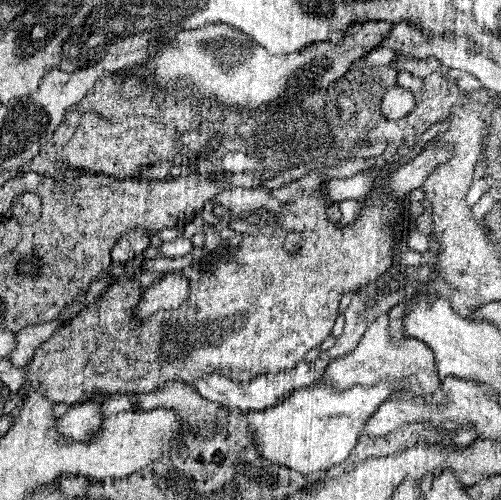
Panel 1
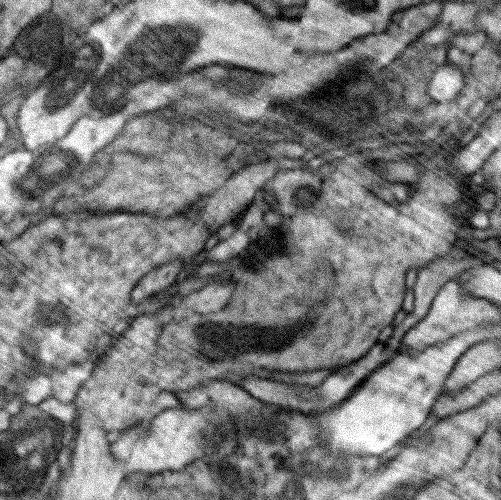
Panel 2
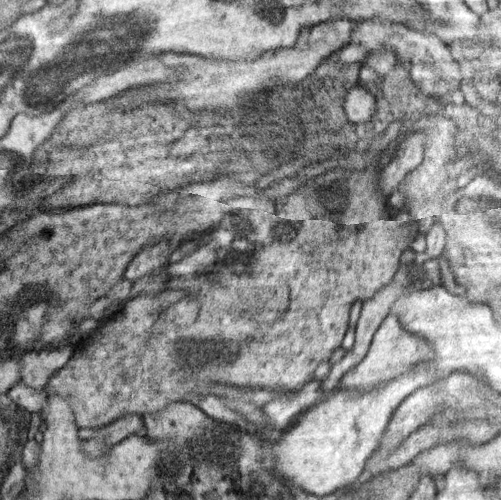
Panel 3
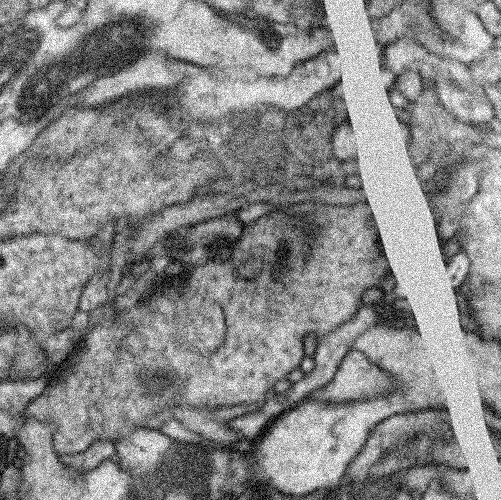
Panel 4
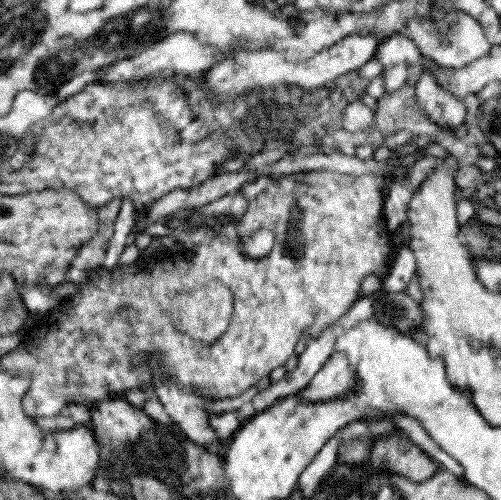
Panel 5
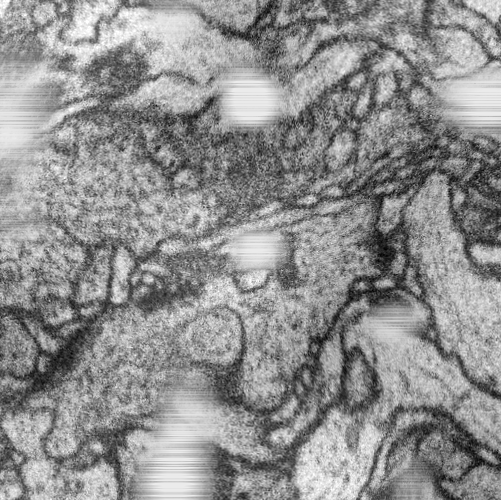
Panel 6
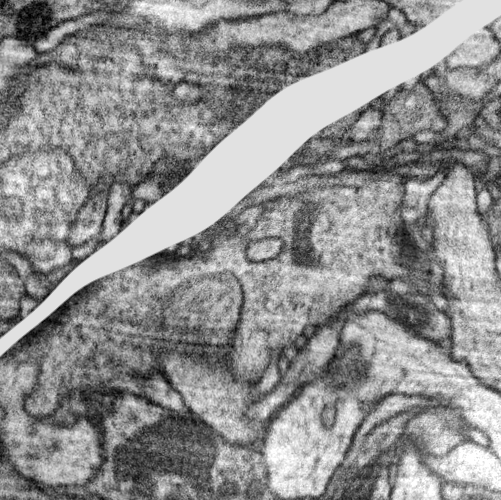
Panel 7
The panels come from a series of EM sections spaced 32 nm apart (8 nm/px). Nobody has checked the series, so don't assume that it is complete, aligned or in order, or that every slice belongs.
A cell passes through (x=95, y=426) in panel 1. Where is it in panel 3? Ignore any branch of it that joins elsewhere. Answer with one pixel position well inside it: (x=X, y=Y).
(x=94, y=447)

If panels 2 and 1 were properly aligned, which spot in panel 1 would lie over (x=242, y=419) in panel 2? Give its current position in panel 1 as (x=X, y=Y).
(x=189, y=419)

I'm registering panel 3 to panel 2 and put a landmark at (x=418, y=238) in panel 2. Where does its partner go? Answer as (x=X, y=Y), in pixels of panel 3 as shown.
(x=368, y=265)

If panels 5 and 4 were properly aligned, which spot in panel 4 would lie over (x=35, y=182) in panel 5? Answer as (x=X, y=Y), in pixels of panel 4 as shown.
(x=19, y=226)

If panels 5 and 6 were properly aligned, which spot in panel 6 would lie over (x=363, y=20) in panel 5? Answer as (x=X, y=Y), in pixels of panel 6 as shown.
(x=341, y=29)

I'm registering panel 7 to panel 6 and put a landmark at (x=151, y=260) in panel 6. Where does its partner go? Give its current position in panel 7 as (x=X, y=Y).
(x=144, y=184)

